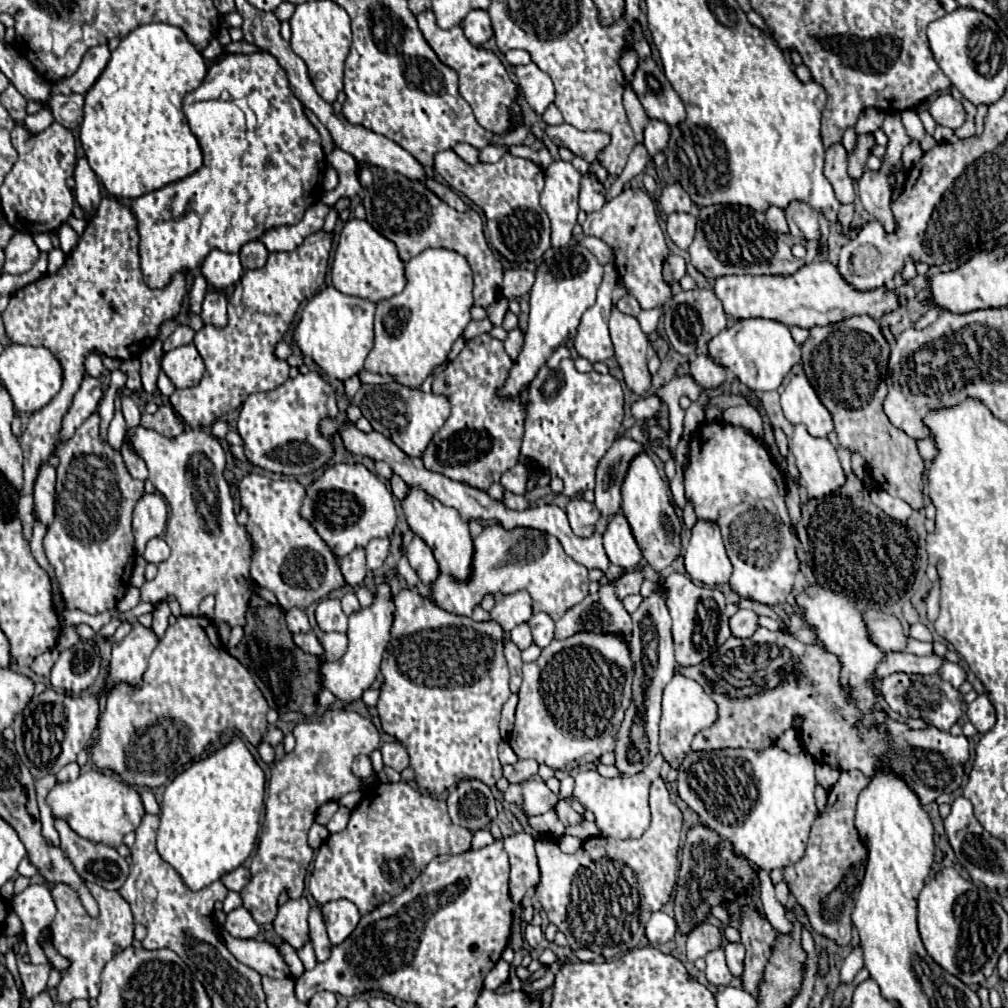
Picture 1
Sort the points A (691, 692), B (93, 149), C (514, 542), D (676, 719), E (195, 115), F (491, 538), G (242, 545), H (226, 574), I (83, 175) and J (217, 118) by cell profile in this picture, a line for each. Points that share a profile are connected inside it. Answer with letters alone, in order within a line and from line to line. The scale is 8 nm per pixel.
A D
B
C F
E J
G H
I

